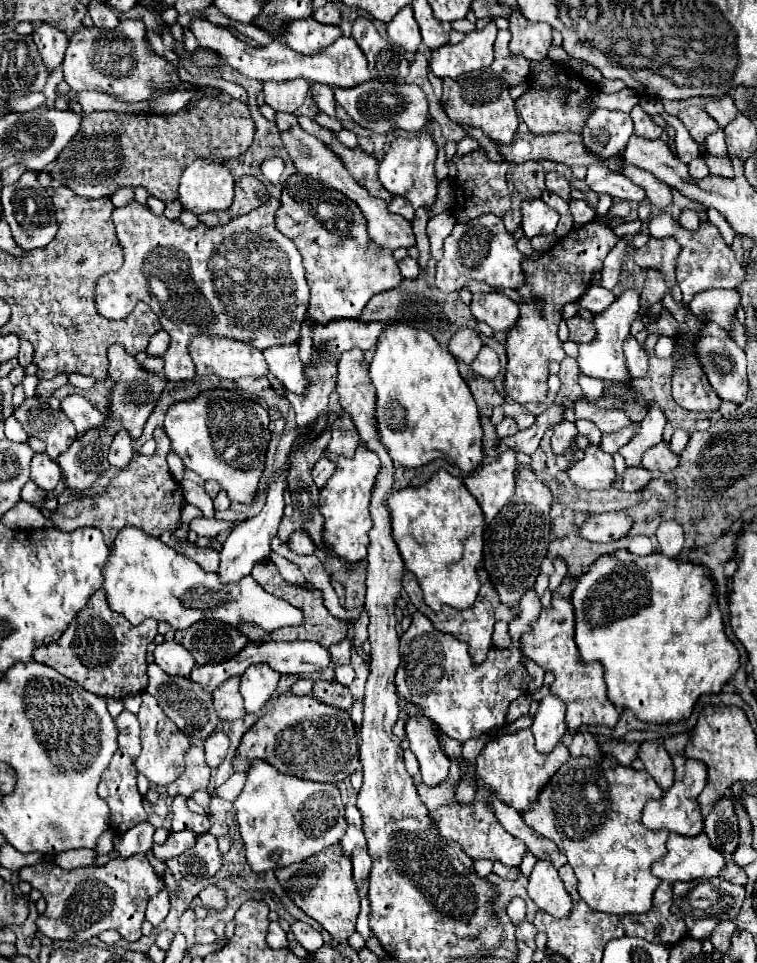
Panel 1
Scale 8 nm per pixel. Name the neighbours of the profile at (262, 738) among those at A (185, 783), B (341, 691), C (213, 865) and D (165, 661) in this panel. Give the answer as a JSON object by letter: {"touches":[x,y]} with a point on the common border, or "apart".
{"A":"apart","B":{"touches":[328,704]},"C":"apart","D":"apart"}

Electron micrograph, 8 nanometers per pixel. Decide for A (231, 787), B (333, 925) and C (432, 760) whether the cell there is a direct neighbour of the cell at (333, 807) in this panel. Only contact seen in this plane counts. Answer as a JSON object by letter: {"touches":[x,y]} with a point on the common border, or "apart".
{"A":{"touches":[241,788]},"B":{"touches":[307,858]},"C":"apart"}

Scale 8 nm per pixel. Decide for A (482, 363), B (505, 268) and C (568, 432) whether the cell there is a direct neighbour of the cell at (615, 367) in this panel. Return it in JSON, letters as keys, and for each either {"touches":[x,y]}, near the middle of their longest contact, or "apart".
{"A":"apart","B":"apart","C":"apart"}

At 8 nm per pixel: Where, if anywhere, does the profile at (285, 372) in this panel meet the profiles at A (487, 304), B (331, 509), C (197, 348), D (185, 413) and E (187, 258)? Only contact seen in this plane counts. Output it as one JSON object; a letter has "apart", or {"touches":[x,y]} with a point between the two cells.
{"A":"apart","B":"apart","C":{"touches":[265,361]},"D":"apart","E":{"touches":[278,345]}}

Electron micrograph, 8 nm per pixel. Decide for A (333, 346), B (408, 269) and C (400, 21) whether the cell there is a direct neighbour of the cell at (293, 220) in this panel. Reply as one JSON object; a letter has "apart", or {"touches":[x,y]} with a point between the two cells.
{"A":{"touches":[336,319]},"B":{"touches":[399,270]},"C":"apart"}

